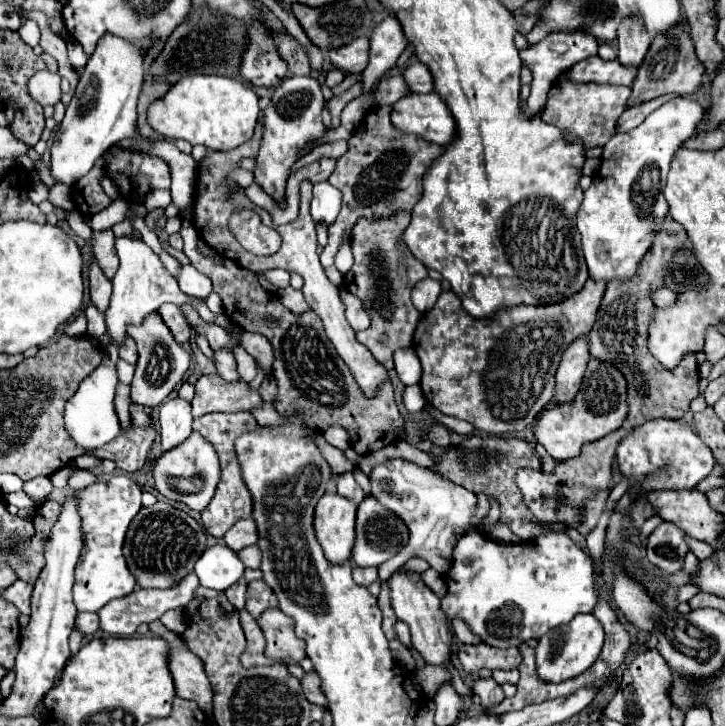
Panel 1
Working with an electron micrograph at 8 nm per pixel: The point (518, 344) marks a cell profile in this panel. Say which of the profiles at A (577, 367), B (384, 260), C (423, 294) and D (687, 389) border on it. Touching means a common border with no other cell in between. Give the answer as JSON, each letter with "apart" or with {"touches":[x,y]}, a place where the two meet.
{"A":{"touches":[559,363]},"B":{"touches":[415,329]},"C":{"touches":[434,304]},"D":{"touches":[598,308]}}

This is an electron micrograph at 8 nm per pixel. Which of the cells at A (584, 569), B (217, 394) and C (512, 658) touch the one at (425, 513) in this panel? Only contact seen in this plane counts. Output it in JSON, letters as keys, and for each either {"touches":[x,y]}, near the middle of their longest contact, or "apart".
{"A":{"touches":[454,548]},"B":"apart","C":"apart"}

